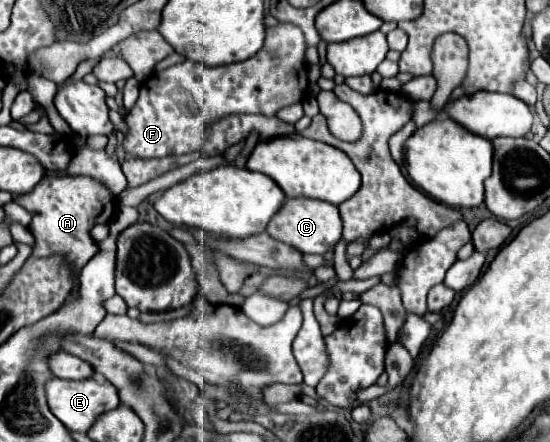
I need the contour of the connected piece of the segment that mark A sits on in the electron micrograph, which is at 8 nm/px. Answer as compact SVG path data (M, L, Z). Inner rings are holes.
M44 177L30 193L16 197L24 209L32 213L30 233L36 237L34 257L52 257L60 255L68 261L74 271L80 271L96 253L98 245L90 237L90 229L96 223L110 223L114 217L116 197L112 191L94 177Z

